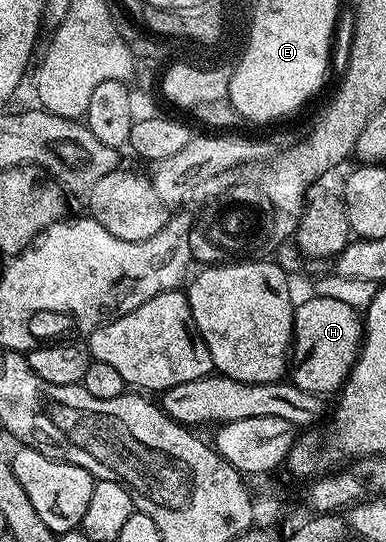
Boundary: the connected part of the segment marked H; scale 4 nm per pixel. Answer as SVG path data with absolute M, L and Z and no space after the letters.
M309 297L304 303L296 306L294 358L300 363L297 366L295 363L290 381L292 385L311 394L335 395L347 382L362 353L366 326L362 321L361 311L350 304L336 299Z

